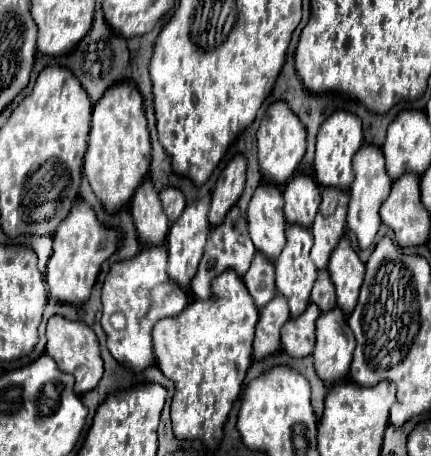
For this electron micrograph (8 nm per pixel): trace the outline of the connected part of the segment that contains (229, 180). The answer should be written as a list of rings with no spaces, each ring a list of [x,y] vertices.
[[[236,154],[214,184],[212,206],[208,214],[208,222],[212,228],[218,226],[224,220],[226,212],[238,202],[244,190],[244,182],[246,182],[246,160],[242,154]]]

